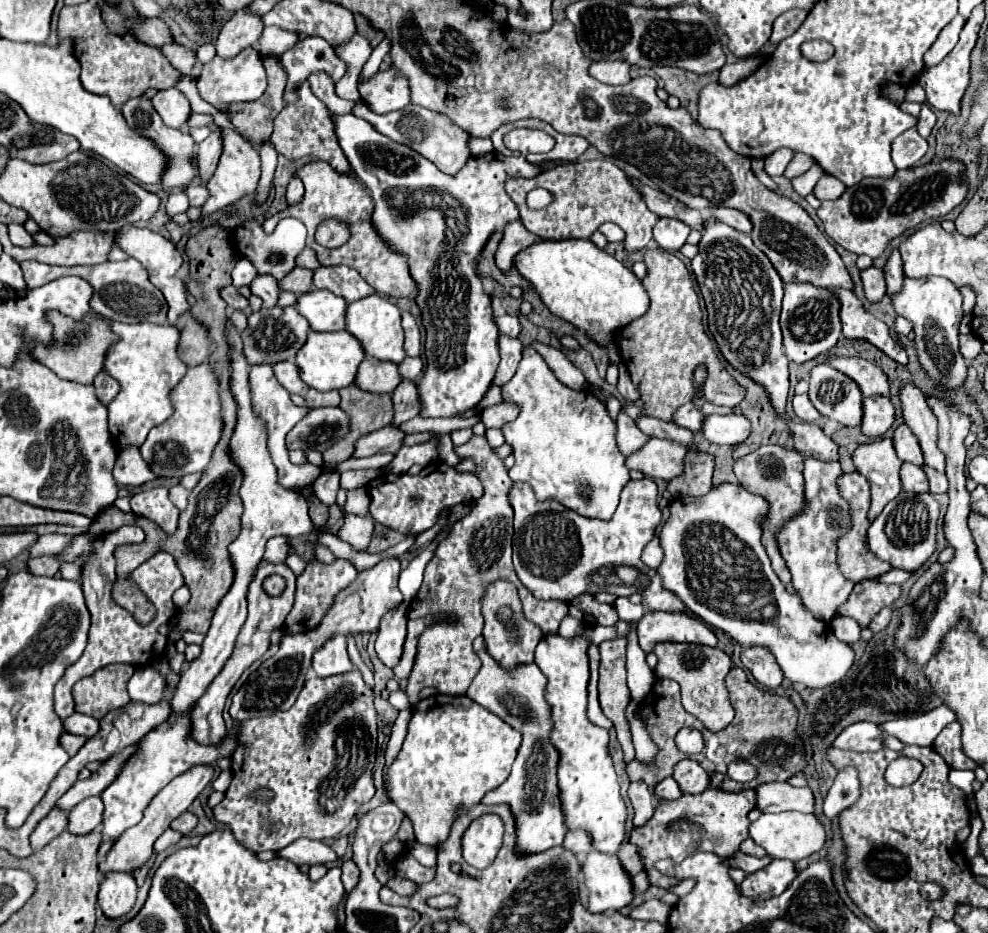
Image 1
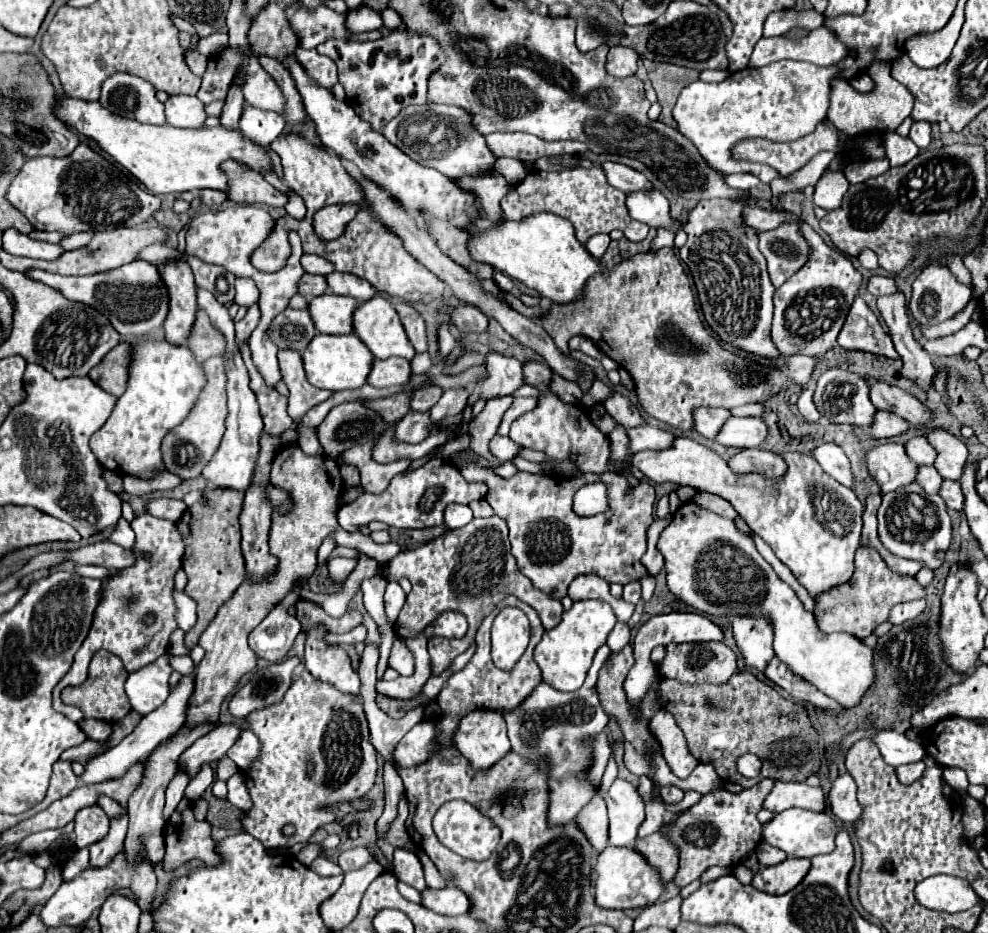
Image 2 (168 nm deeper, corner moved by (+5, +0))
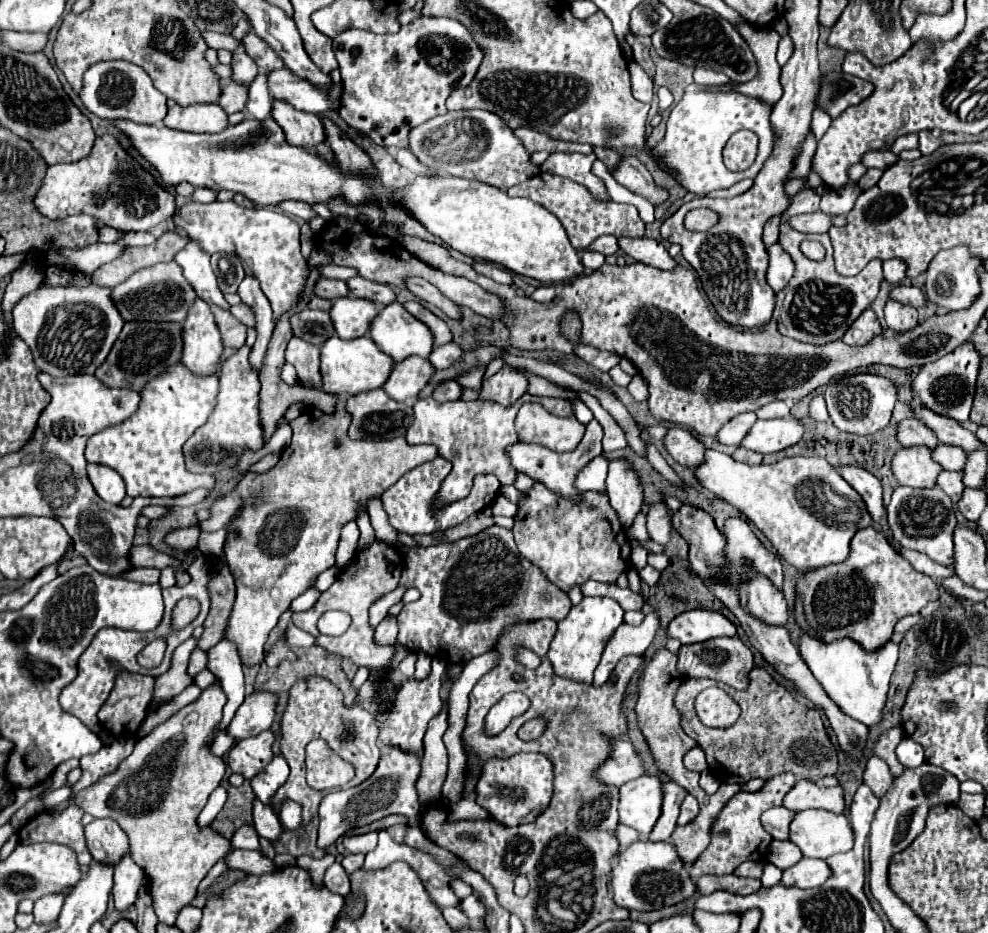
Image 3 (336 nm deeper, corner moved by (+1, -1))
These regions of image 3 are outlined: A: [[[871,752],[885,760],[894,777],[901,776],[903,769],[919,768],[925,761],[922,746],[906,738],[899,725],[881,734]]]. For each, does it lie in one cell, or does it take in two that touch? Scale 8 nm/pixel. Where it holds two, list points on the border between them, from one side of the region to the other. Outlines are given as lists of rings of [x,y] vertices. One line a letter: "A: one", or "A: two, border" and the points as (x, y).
A: two, border (904, 736), (894, 748), (894, 753), (903, 768)

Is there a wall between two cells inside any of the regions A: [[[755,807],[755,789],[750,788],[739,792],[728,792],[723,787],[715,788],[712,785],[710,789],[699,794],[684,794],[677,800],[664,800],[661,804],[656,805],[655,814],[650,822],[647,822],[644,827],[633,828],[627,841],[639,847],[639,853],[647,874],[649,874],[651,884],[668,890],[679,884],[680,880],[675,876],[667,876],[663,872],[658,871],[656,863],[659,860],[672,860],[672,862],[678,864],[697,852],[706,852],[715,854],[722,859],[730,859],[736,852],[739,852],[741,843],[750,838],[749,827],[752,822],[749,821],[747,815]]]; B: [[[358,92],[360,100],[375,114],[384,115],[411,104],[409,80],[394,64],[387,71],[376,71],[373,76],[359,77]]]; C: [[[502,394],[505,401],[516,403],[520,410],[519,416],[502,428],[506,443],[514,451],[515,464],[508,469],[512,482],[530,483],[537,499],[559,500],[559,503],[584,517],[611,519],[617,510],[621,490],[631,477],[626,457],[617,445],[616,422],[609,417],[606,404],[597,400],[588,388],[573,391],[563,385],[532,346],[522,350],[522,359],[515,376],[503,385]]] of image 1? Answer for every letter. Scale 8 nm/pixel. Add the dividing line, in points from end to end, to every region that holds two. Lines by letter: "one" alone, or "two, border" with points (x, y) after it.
A: one
B: one
C: one

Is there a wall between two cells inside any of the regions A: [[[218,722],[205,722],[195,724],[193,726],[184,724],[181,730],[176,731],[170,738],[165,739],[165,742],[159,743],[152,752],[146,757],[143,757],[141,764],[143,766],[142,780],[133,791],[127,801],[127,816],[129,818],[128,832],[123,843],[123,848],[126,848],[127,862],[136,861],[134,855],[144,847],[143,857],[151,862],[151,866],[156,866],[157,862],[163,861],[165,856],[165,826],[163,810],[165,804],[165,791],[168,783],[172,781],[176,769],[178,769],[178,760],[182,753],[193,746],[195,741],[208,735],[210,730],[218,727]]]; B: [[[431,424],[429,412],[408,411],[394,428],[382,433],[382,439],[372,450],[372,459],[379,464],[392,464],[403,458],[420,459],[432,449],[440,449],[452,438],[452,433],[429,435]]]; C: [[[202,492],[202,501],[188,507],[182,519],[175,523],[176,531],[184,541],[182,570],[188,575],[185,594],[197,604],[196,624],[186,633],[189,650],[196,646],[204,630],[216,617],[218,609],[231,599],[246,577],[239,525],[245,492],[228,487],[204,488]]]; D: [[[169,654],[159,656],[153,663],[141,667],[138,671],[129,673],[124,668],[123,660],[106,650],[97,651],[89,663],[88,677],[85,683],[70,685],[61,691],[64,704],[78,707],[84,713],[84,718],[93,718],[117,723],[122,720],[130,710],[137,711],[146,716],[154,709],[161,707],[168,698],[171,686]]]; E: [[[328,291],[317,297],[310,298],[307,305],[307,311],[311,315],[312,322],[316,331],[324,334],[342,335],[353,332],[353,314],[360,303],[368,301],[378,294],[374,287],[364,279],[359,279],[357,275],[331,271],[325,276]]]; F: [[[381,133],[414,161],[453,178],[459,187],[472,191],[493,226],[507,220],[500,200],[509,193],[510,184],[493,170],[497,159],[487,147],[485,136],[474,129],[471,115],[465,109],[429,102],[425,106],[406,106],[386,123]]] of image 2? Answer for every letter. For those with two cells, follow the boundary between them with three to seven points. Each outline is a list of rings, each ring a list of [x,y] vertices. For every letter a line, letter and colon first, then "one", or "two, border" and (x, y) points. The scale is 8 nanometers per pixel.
A: one
B: two, border (394, 427), (392, 438), (395, 441), (416, 443), (429, 436)
C: one
D: two, border (129, 673), (124, 682), (124, 692), (132, 709)
E: two, border (328, 291), (352, 297), (359, 303)
F: two, border (492, 170), (490, 169), (475, 175), (462, 175), (454, 179)

